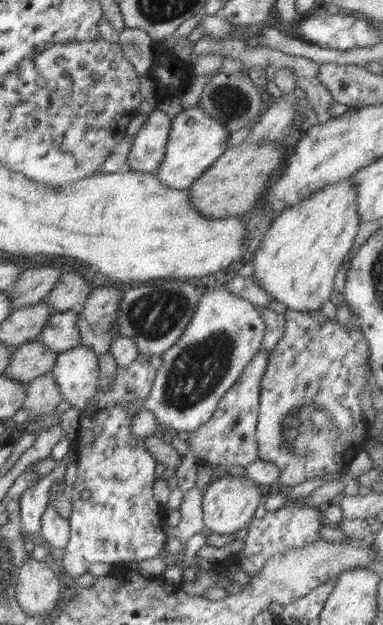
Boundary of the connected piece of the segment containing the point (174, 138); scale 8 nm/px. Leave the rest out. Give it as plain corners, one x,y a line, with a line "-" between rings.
199,106
183,109
172,120
171,126
165,156
155,176
166,187
189,190
193,182
226,151
230,132
219,119
209,116

